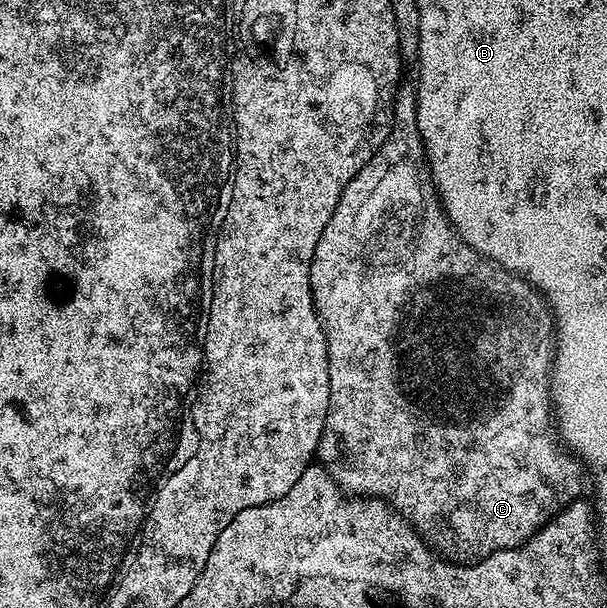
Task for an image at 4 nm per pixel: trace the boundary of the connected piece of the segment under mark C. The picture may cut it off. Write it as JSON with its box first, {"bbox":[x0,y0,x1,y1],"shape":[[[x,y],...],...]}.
{"bbox":[311,82,585,561],"shape":[[[400,82],[395,93],[395,126],[392,127],[389,137],[377,149],[377,153],[371,158],[362,169],[345,185],[341,193],[341,201],[337,201],[337,209],[333,209],[333,217],[329,219],[329,225],[325,225],[325,233],[317,241],[317,249],[313,253],[311,262],[311,296],[315,302],[315,310],[318,311],[320,319],[323,320],[323,332],[327,338],[327,352],[329,353],[329,413],[325,421],[325,429],[321,433],[319,450],[317,452],[318,462],[330,473],[333,481],[339,484],[344,491],[360,497],[378,497],[391,504],[396,511],[402,513],[409,520],[412,527],[423,536],[423,542],[432,551],[451,561],[478,561],[486,555],[492,555],[494,551],[502,551],[518,547],[527,542],[539,528],[550,523],[566,507],[575,502],[584,494],[583,475],[585,468],[570,451],[566,450],[553,426],[553,404],[551,401],[551,364],[555,361],[555,320],[547,300],[540,295],[531,284],[526,283],[514,271],[507,271],[498,267],[490,259],[484,259],[467,244],[458,231],[451,225],[451,218],[443,208],[443,202],[439,199],[439,193],[435,189],[435,182],[431,179],[431,168],[427,166],[427,151],[423,147],[423,138],[417,125],[417,109],[415,108],[415,97],[417,87],[414,82]]]}

